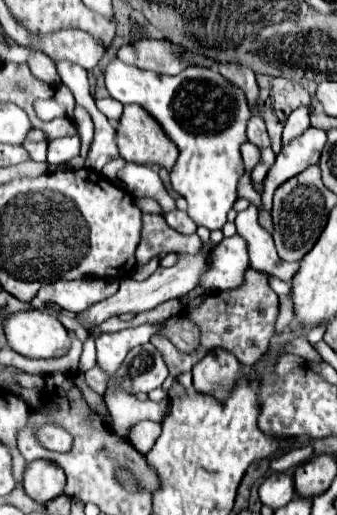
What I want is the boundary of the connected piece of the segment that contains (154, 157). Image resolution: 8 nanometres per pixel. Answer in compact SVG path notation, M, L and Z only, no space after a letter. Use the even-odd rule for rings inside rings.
M124 105L124 113L116 127L116 145L118 145L120 157L132 163L142 163L142 165L156 163L160 167L172 169L172 165L178 159L176 143L172 143L172 139L164 133L160 123L152 119L152 115L148 115L148 111L144 111L144 107L140 105Z

